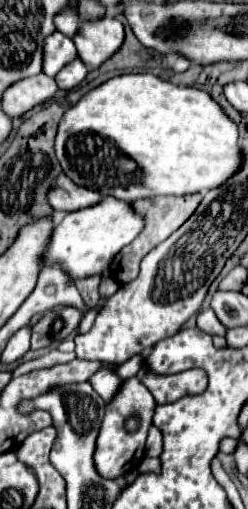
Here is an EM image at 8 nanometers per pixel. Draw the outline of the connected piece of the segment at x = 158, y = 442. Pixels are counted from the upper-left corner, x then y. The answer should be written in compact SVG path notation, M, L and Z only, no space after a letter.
M150 426L150 430L148 430L146 454L152 458L158 458L162 454L162 432L156 426Z

